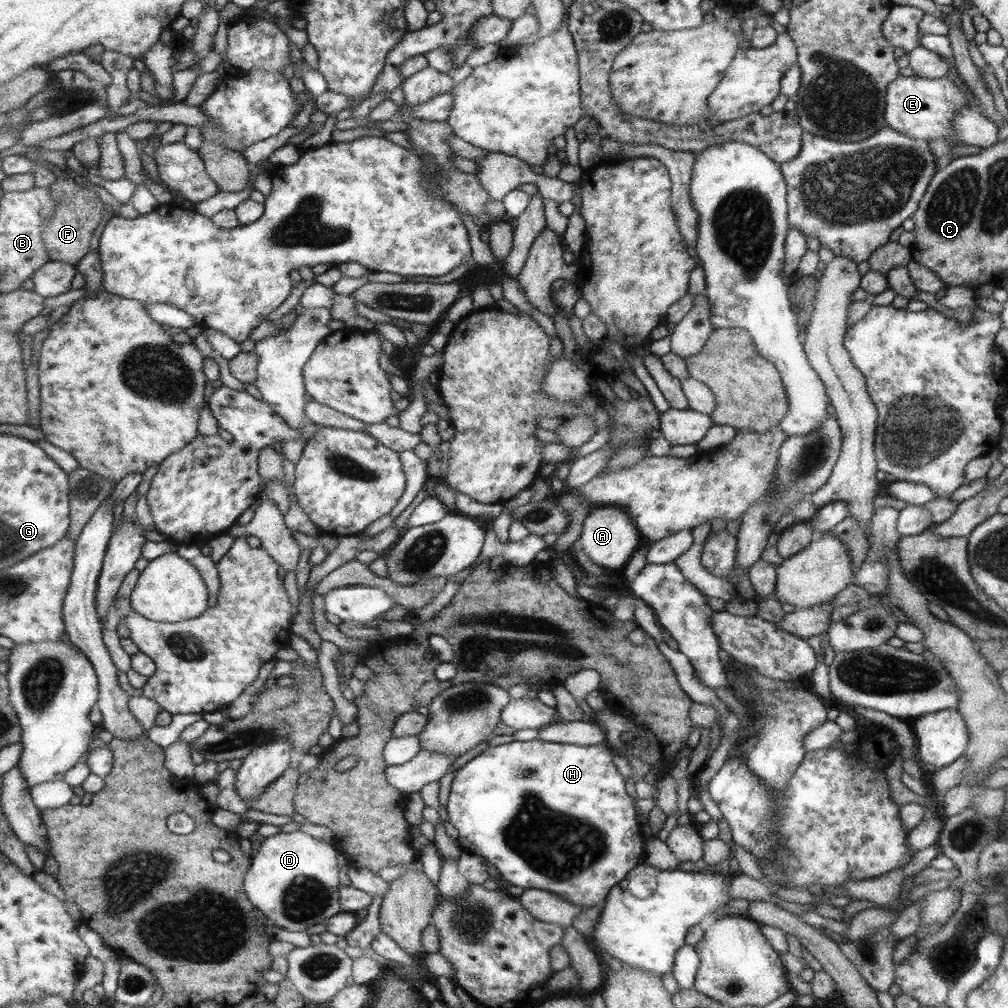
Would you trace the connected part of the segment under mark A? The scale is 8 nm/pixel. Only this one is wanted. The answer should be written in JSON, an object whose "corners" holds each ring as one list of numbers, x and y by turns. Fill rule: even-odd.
{"corners":[[597,506,591,508,585,517,579,534,580,550,596,567,601,567,607,572,617,570,631,558,631,554,639,546,639,534,631,524,631,518,619,508,609,506]]}

